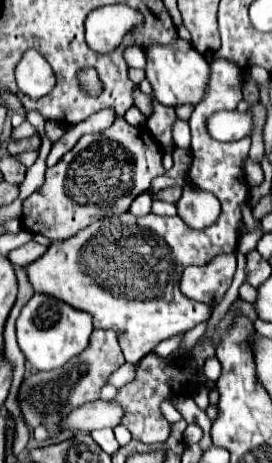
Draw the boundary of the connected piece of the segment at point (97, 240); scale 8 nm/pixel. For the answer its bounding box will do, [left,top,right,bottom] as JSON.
[26,61,250,365]

